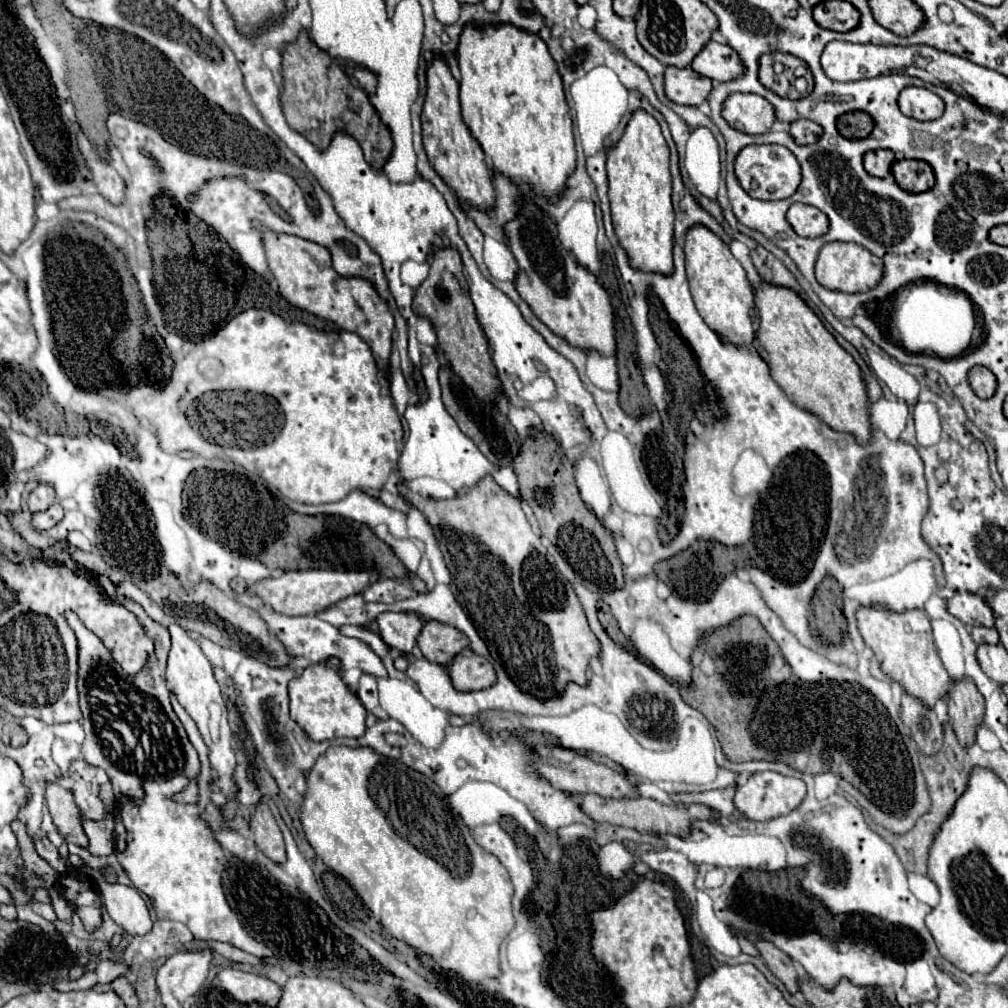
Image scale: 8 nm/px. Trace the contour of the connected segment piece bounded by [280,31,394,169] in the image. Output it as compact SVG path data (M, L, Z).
M302 31L298 41L290 43L282 53L282 67L284 93L280 99L288 125L308 137L318 149L326 149L338 131L348 133L362 147L368 165L372 165L372 169L382 169L394 147L390 131L378 117L368 95L350 83L336 59L318 49L308 33Z

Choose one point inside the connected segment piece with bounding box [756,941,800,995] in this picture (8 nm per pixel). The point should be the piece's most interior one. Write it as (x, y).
(779, 963)

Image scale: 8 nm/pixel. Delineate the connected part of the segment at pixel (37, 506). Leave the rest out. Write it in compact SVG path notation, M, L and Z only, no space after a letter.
M38 485L28 497L28 507L32 513L46 511L52 503L54 503L54 489L48 485Z

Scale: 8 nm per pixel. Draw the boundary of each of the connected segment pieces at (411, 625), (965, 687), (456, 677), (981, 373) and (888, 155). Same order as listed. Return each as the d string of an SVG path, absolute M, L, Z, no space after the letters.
M380 613L376 617L382 641L398 653L410 653L416 645L416 637L424 625L424 619L416 613Z
M972 679L952 683L948 693L948 717L960 745L972 745L976 741L976 729L984 719L984 697L980 697Z
M458 653L452 659L452 665L448 665L448 675L458 691L480 691L496 683L496 673L492 665L476 653Z
M972 367L968 371L968 383L980 399L988 399L996 391L996 377L986 367Z
M876 149L864 153L864 169L874 177L888 177L894 163L894 153L888 149Z

